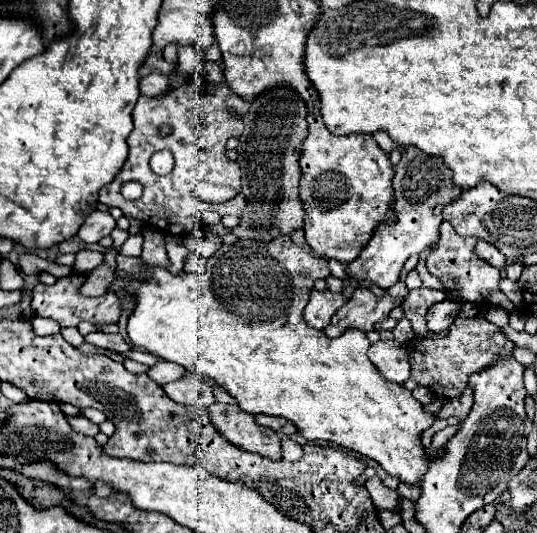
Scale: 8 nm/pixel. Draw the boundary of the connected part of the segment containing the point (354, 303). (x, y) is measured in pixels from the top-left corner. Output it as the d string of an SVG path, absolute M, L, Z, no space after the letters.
M357 288L351 300L343 308L339 308L339 312L331 318L329 328L325 328L323 332L329 338L337 338L349 328L371 332L377 322L389 316L389 312L395 308L395 302L397 300L393 300L391 296L375 298L371 290Z

